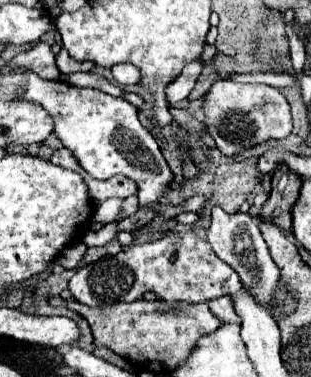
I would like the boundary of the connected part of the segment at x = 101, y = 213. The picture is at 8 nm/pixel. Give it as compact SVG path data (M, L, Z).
M109 199L109 201L97 203L97 205L95 205L95 211L93 211L93 221L111 223L111 221L119 219L121 203L123 203L123 201L117 201L117 199Z

